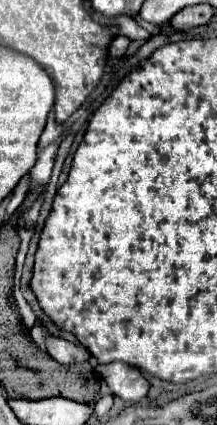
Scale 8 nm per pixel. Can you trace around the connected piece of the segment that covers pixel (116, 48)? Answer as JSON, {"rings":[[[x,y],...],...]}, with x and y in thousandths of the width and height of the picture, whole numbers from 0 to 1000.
{"rings":[[[539,85],[539,89],[512,99],[512,108],[502,108],[502,132],[521,132],[521,136],[576,132],[594,104],[604,104],[604,94],[594,94],[585,85]]]}

